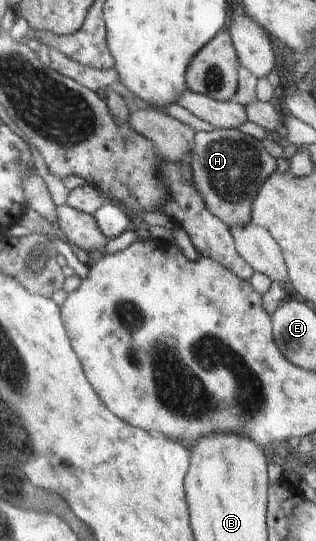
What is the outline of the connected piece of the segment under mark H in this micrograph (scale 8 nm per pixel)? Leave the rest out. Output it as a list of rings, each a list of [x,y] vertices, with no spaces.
[[[214,128],[197,132],[190,149],[192,181],[208,210],[229,229],[251,221],[251,203],[263,182],[277,169],[277,159],[266,150],[267,144],[235,128]]]

